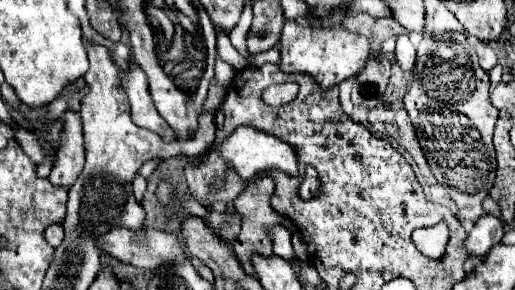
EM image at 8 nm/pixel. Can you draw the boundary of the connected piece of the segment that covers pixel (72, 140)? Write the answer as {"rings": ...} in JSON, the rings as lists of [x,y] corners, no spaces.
{"rings":[[[67,110],[65,112],[65,126],[61,132],[61,146],[57,150],[55,166],[49,174],[49,182],[53,186],[71,188],[81,174],[85,164],[85,150],[83,150],[83,124],[79,112]]]}

